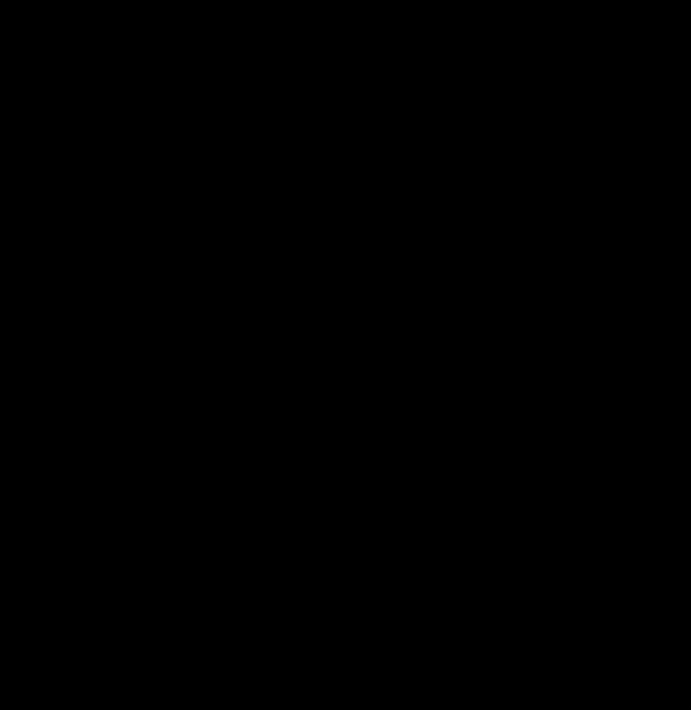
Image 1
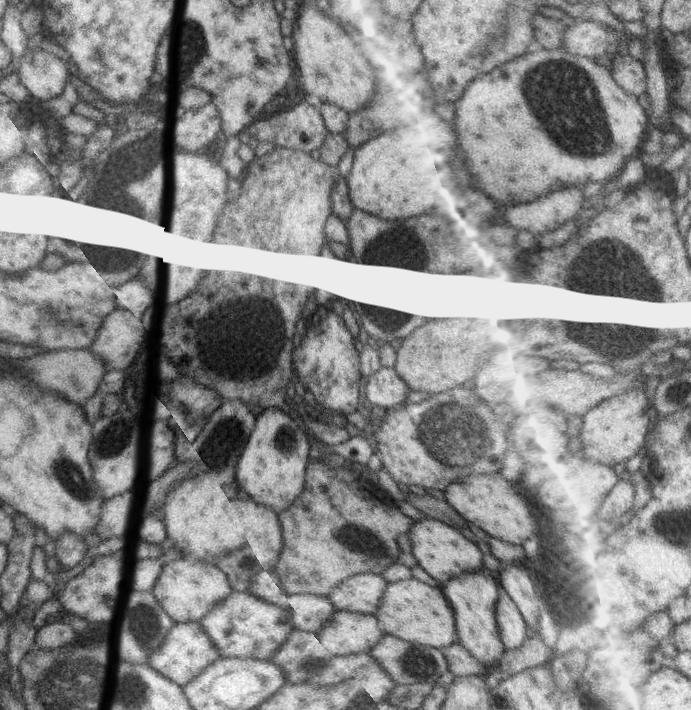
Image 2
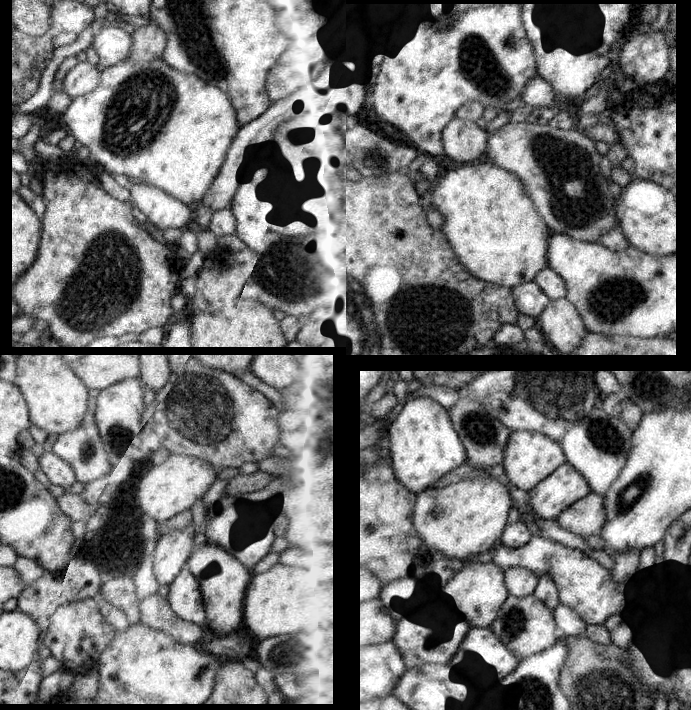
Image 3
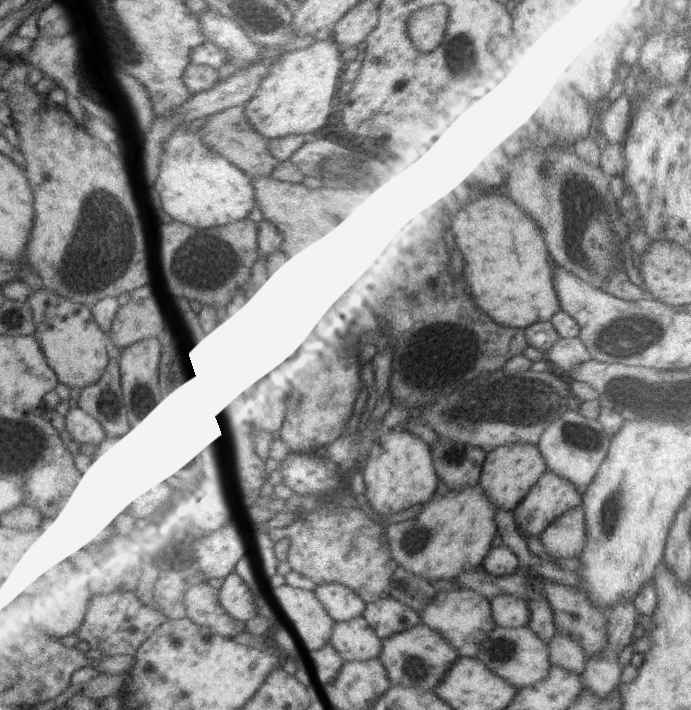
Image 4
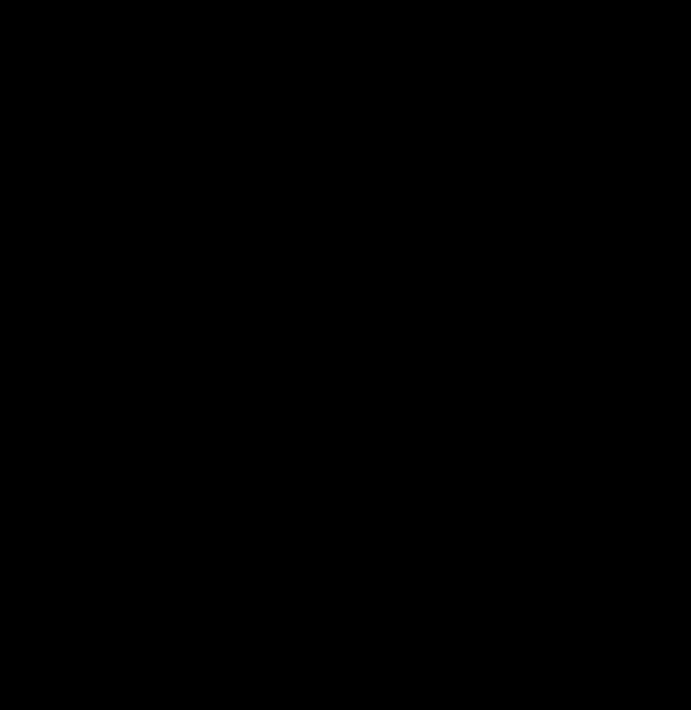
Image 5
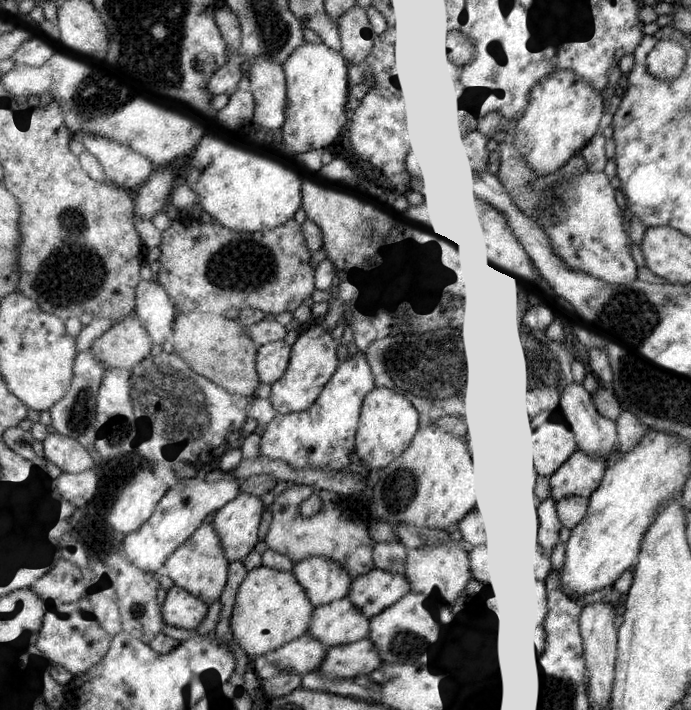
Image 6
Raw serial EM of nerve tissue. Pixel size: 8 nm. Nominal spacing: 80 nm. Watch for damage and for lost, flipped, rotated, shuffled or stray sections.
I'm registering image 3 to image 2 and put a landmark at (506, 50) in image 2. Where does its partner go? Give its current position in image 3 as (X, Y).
(192, 59)

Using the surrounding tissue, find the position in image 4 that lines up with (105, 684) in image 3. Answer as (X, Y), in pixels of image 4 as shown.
(142, 675)

